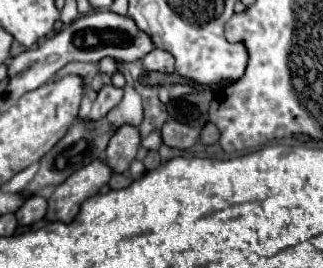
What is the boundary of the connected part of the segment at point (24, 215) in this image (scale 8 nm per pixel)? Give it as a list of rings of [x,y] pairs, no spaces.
[[[32,195],[24,201],[24,205],[16,211],[16,219],[20,225],[32,225],[36,221],[40,221],[46,213],[46,199],[40,195]]]

